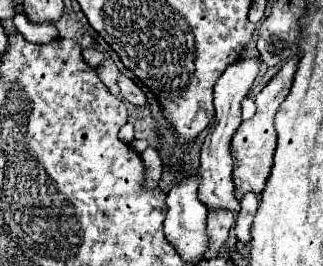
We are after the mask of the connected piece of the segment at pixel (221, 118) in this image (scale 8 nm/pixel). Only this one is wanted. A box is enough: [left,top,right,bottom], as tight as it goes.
[198,58,260,214]

